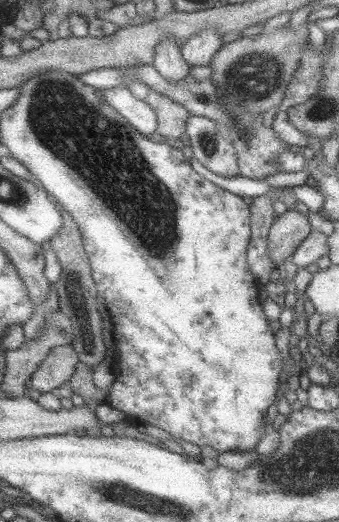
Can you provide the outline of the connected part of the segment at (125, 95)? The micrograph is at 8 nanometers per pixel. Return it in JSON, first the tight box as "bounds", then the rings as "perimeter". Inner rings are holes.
{"bounds":[99,86,158,135],"perimeter":[[[126,86],[99,89],[112,108],[118,110],[143,135],[158,133],[158,115],[143,99],[138,99]]]}

